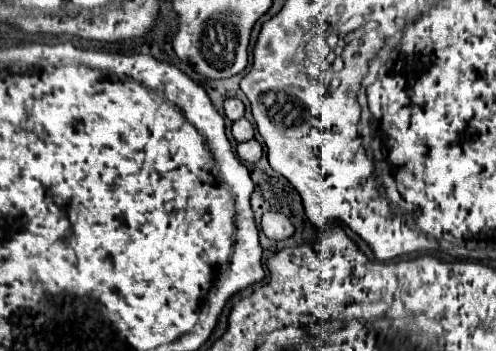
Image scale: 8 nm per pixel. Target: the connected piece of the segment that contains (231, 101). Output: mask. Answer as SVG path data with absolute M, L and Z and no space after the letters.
M228 98L224 102L224 114L230 118L230 120L240 120L244 116L244 104L238 100L238 98Z

